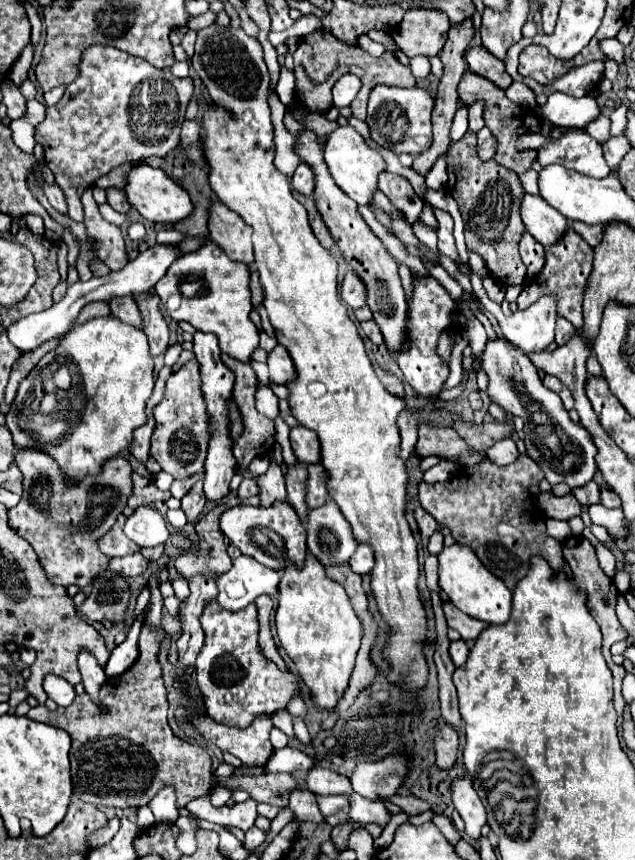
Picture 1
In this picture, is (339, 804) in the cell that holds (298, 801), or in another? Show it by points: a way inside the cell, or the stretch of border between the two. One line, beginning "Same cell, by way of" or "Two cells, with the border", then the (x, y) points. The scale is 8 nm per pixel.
Two cells, with the border (315, 794), (318, 802), (318, 807), (320, 808), (320, 811), (323, 813), (323, 816), (325, 818)

